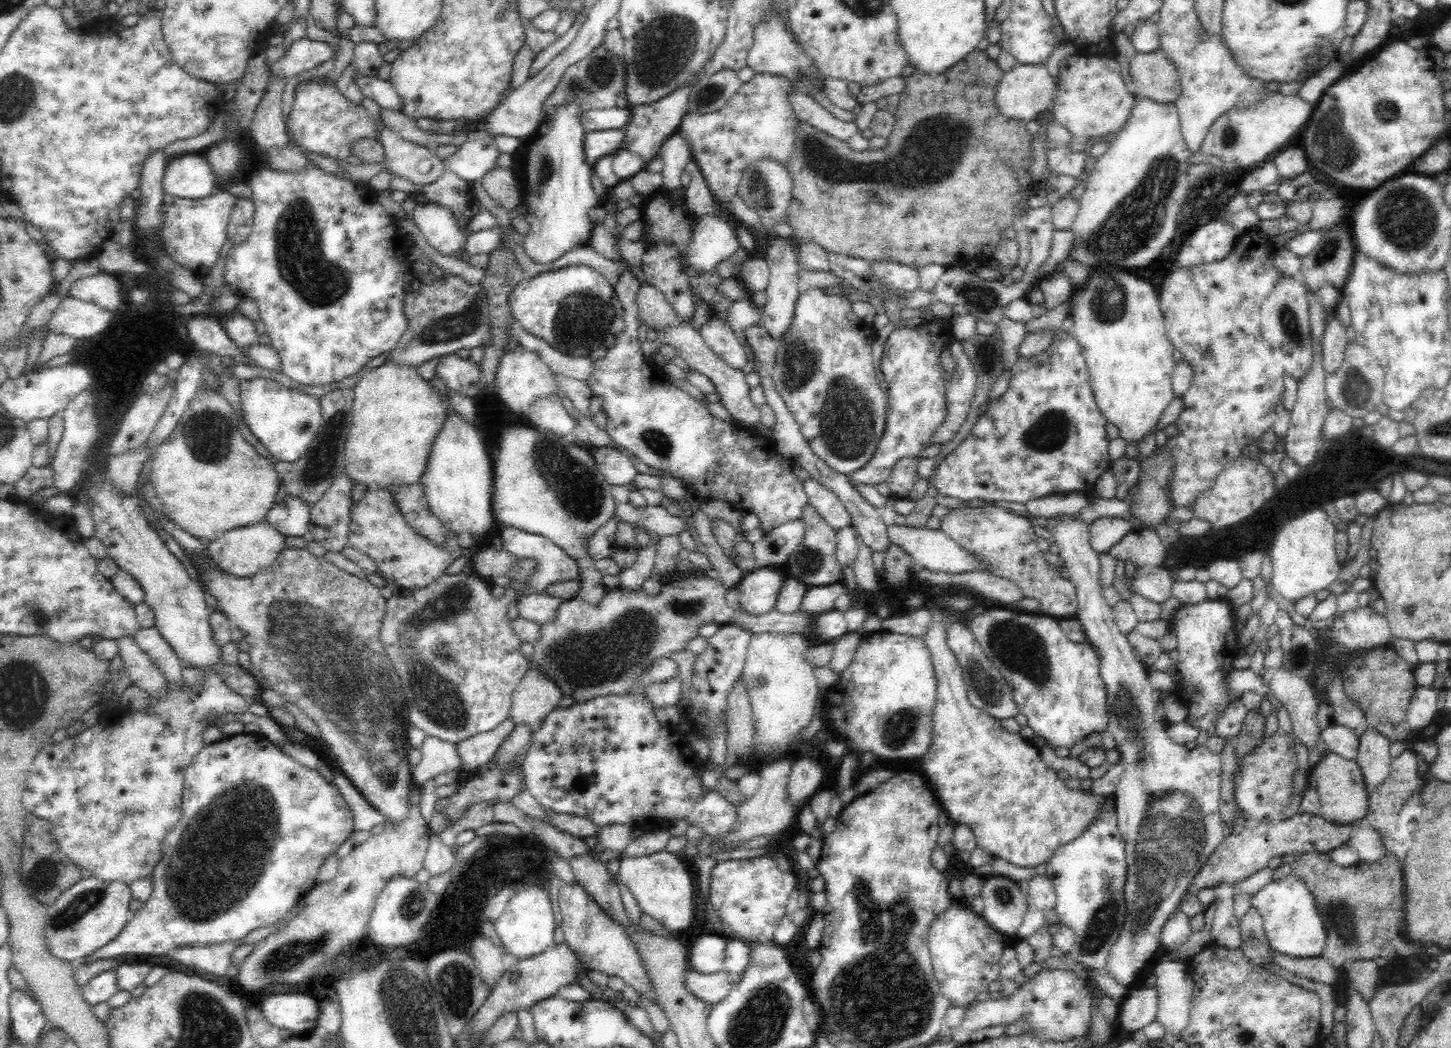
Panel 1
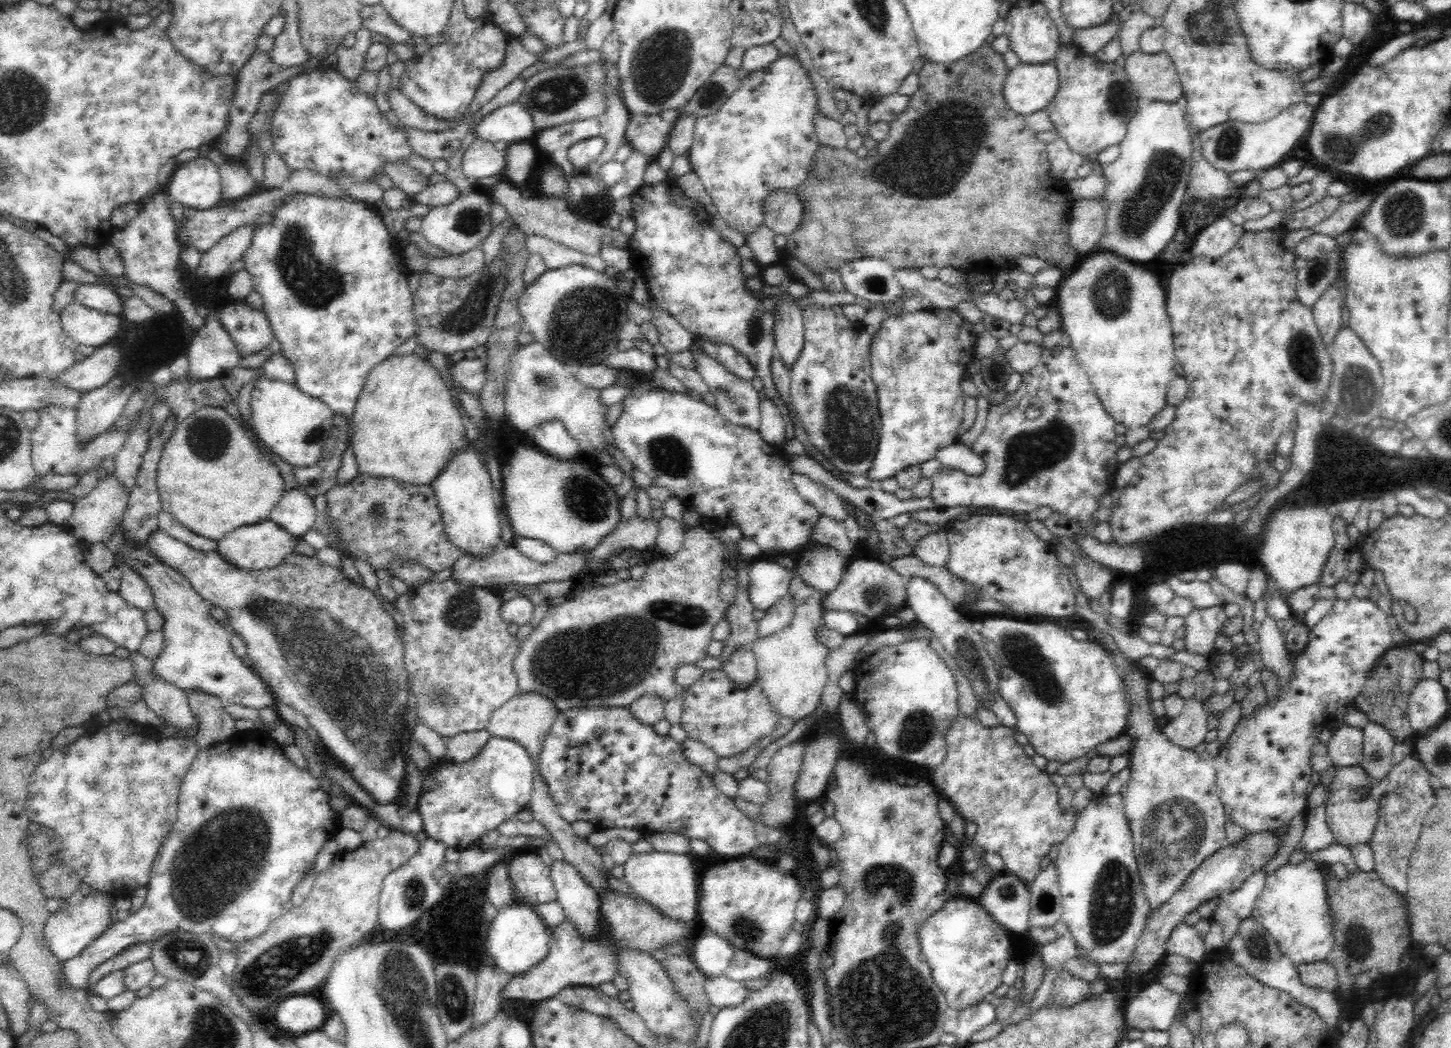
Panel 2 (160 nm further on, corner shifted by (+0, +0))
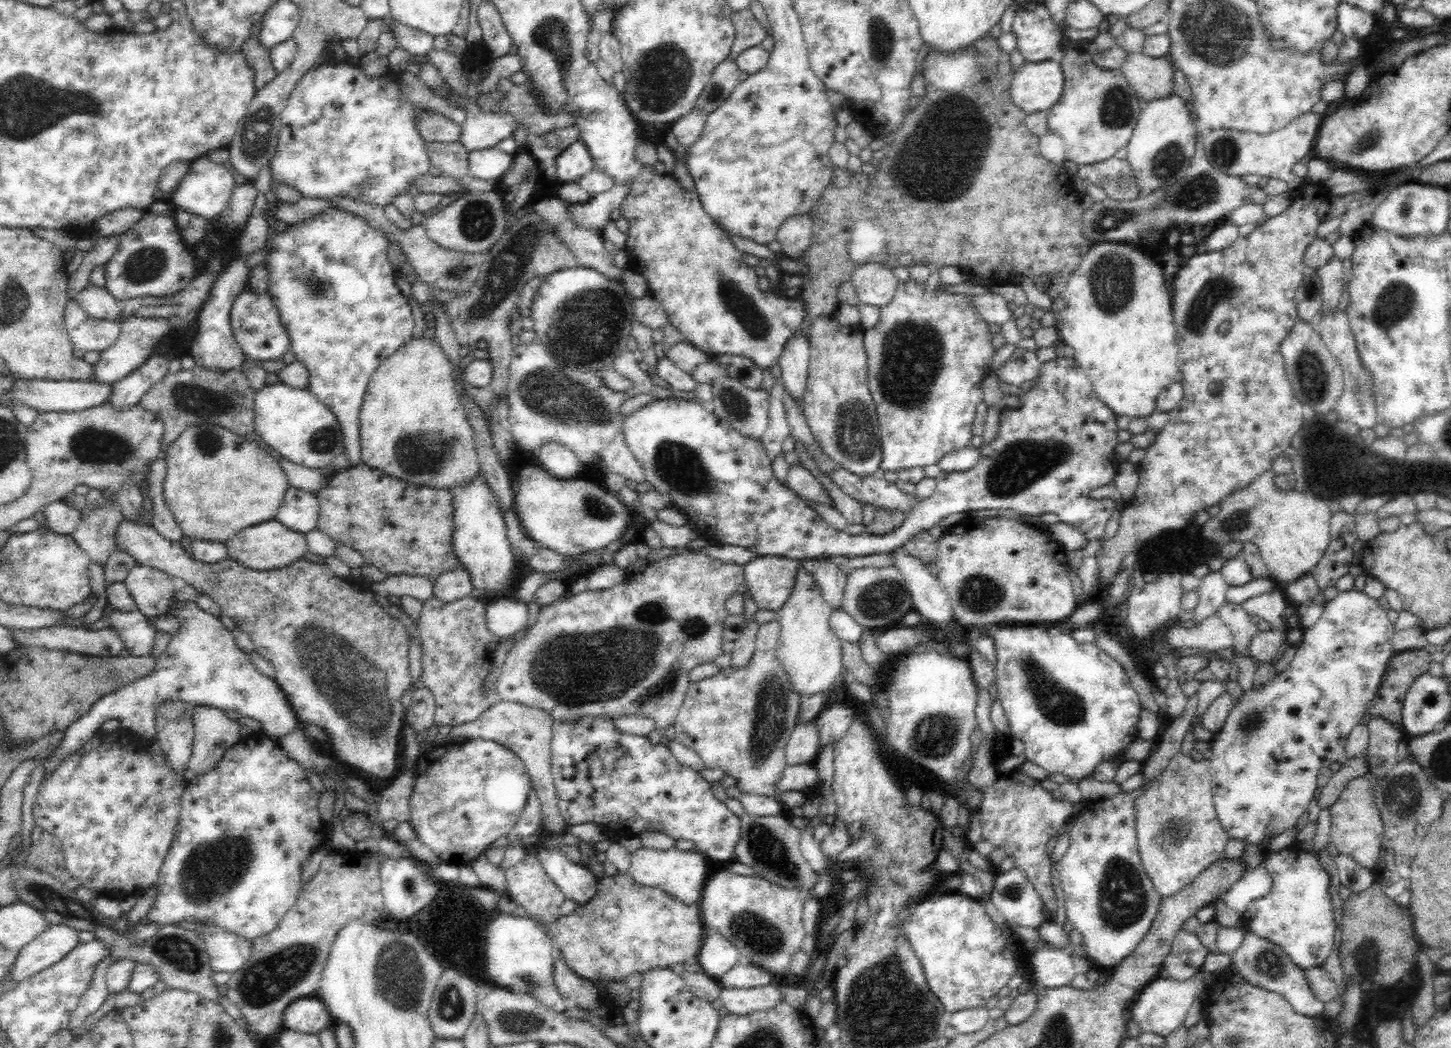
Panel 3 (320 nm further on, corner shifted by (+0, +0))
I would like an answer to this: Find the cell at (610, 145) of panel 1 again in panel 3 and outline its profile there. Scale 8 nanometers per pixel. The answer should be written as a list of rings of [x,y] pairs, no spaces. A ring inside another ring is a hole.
[[[578,140],[564,149],[556,158],[556,180],[564,183],[574,183],[596,167],[590,150]]]

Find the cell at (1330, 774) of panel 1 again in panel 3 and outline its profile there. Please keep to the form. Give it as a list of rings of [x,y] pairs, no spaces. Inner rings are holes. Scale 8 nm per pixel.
[[[1365,776],[1356,777],[1346,784],[1339,799],[1329,806],[1331,814],[1330,842],[1339,854],[1352,857],[1360,866],[1371,871],[1379,863],[1380,846],[1383,836],[1383,822],[1375,801],[1375,787],[1370,785]]]

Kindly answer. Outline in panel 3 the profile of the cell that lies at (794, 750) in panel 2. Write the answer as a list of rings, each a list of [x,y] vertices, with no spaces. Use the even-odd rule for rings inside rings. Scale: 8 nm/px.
[[[815,721],[798,723],[788,739],[784,756],[787,766],[792,764],[813,764],[818,758],[820,739]]]

